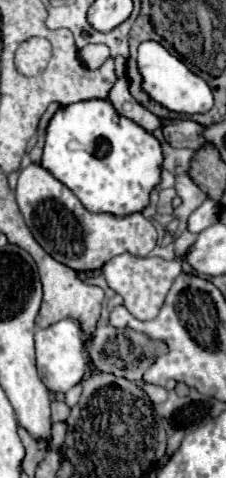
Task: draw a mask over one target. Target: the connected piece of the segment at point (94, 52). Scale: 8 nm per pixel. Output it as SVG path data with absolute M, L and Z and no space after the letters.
M86 45L80 51L80 59L88 69L98 69L110 57L110 49L106 45Z

